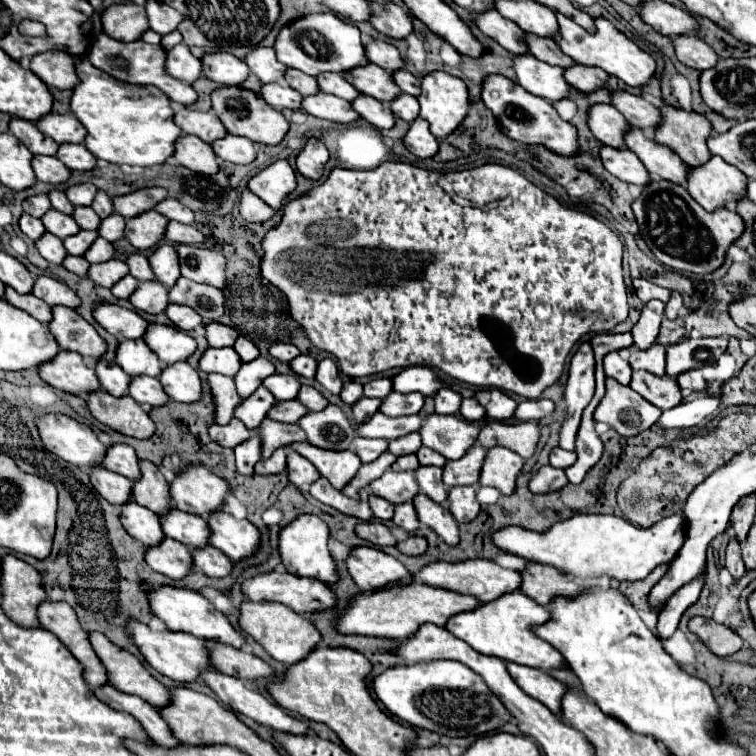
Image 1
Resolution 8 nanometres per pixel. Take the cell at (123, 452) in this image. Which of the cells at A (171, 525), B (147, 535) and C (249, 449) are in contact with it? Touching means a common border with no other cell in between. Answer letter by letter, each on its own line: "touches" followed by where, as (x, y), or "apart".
A: apart
B: apart
C: apart

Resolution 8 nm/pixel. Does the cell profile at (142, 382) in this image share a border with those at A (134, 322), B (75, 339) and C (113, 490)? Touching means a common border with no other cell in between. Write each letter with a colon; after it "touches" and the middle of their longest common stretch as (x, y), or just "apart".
A: apart
B: apart
C: apart

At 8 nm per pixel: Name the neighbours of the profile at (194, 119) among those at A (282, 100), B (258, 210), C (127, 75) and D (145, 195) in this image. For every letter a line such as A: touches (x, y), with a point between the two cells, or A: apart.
A: apart
B: apart
C: touches (181, 104)
D: apart

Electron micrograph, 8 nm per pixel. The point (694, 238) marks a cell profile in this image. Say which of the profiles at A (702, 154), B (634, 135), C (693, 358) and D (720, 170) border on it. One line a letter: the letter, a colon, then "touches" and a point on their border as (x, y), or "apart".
A: apart
B: touches (669, 181)
C: apart
D: touches (699, 203)

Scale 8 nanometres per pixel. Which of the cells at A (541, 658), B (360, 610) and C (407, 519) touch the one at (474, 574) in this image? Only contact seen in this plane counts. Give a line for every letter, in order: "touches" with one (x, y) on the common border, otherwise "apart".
A: touches (499, 596)
B: touches (448, 590)
C: apart

